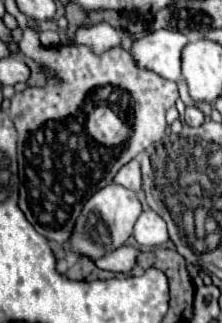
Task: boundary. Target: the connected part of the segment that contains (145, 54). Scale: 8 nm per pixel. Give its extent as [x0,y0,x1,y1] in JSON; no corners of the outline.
[132,30,188,80]

